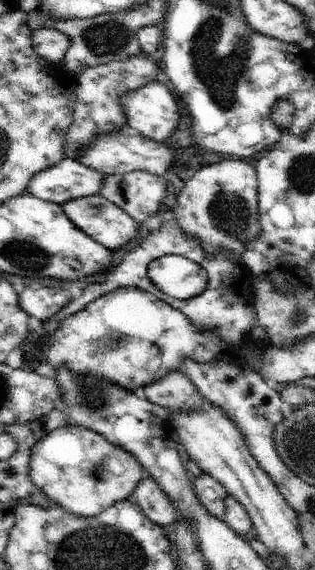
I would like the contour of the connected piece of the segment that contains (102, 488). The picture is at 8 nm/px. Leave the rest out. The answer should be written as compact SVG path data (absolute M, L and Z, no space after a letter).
M68 424L46 434L32 448L32 456L30 457L30 480L32 480L32 484L36 488L40 488L57 506L62 506L64 510L68 510L76 516L84 516L84 518L98 516L113 504L129 499L138 483L145 477L144 468L130 452L118 448L116 444L106 440L102 434L82 426L76 427Z

